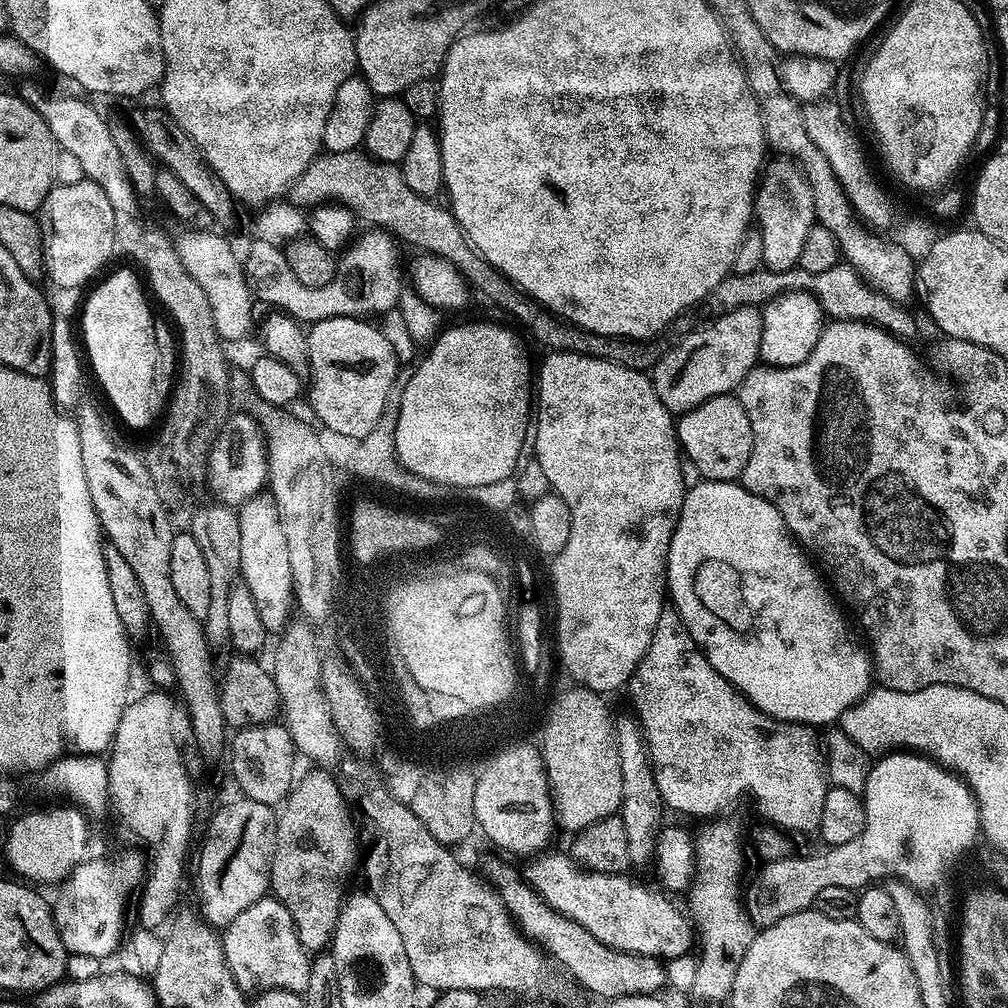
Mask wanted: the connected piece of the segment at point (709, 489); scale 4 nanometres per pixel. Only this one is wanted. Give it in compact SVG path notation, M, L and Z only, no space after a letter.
M701 479L698 486L685 491L680 520L676 524L670 542L666 573L666 588L670 593L671 603L682 618L684 629L694 638L694 642L700 647L710 666L714 666L714 670L718 670L718 674L722 674L726 682L730 682L755 708L762 710L767 716L773 716L779 721L788 720L792 724L835 725L847 708L854 706L863 696L868 695L874 684L874 669L869 653L852 641L852 636L848 633L848 624L840 613L841 605L830 591L825 577L818 568L816 573L815 567L817 568L817 565L810 559L809 553L786 526L784 515L770 502L766 502L766 498L758 498L758 494L750 494L750 490L746 490L743 484L735 480Z

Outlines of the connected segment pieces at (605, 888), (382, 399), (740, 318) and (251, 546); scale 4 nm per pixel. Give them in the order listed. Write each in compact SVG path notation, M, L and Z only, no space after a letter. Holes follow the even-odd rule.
M550 853L537 857L538 860L526 870L523 869L523 877L552 909L578 922L604 945L620 952L654 956L662 960L682 957L692 950L696 936L689 919L682 912L660 910L659 894L638 884L626 874L606 875L603 872L588 871L588 880L592 880L592 884L588 884L588 888L592 888L588 904L596 904L596 908L592 908L588 916L576 916L576 912L572 912L572 908L576 908L576 904L572 904L572 896L576 896L572 880L584 880L586 870L567 853ZM568 872L576 872L576 876L568 876Z
M334 316L324 321L313 323L307 329L308 361L310 362L310 385L306 390L306 400L312 403L312 412L321 421L323 427L330 431L344 434L348 442L366 438L374 426L378 426L378 418L382 418L382 410L386 406L388 396L392 392L392 384L396 381L398 361L390 342L382 338L379 327L375 323L367 324L367 319L358 316Z
M759 307L736 308L732 312L715 317L705 328L697 327L687 335L681 335L676 344L660 357L651 369L650 379L658 398L673 414L683 414L697 408L704 400L715 396L727 396L739 389L751 368L760 360L762 322Z
M263 490L239 505L238 530L242 530L242 583L248 587L250 594L254 594L254 606L258 606L258 618L262 618L262 626L266 626L269 634L279 634L289 621L288 610L290 604L292 608L294 593L290 555L275 498Z

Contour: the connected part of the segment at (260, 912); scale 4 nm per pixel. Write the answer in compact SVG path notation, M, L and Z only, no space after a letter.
M269 894L264 899L254 902L254 906L246 906L234 922L230 922L223 929L224 957L234 974L236 984L245 994L268 992L272 988L281 988L291 992L305 993L310 986L312 960L309 949L305 948L300 940L298 930L294 926L294 918L290 916L290 910L275 895Z

